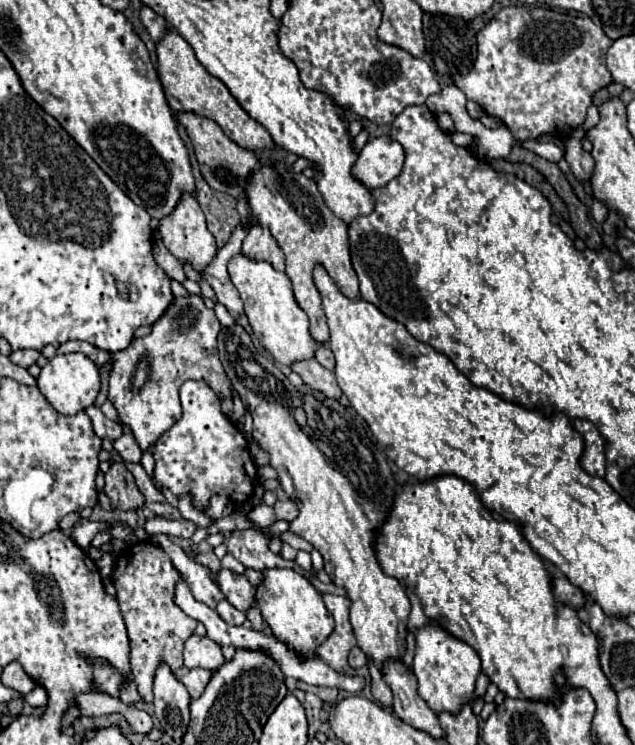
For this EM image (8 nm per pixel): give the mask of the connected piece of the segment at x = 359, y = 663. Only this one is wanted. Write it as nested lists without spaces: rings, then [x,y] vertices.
[[[354,647],[354,649],[350,651],[350,657],[348,657],[348,665],[350,665],[350,669],[360,669],[360,667],[364,667],[366,663],[368,663],[366,655],[364,655],[358,647]]]

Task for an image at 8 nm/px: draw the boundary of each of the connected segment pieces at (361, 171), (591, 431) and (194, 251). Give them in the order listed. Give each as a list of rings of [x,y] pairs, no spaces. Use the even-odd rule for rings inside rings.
[[[376,137],[360,151],[352,173],[368,189],[378,189],[400,175],[404,157],[406,155],[398,141],[392,137]]]
[[[584,419],[572,421],[574,431],[578,431],[584,437],[584,455],[582,455],[582,467],[590,475],[604,477],[606,473],[606,441],[602,439],[598,427],[594,423]]]
[[[184,195],[178,203],[178,207],[174,209],[174,213],[170,213],[168,217],[160,219],[160,225],[158,225],[158,231],[162,235],[162,243],[166,245],[166,249],[178,257],[178,261],[184,265],[184,263],[190,263],[194,267],[194,271],[202,275],[202,271],[206,271],[206,267],[216,259],[216,253],[218,253],[218,247],[216,247],[216,239],[214,235],[210,235],[208,227],[206,227],[206,219],[202,215],[202,209],[198,205],[198,201],[192,197],[192,195]]]

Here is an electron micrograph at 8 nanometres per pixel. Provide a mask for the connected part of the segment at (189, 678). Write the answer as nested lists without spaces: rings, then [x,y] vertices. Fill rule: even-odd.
[[[190,669],[190,671],[184,671],[178,679],[180,679],[180,683],[186,685],[190,697],[198,699],[204,693],[210,677],[212,677],[212,671],[208,671],[208,669]]]

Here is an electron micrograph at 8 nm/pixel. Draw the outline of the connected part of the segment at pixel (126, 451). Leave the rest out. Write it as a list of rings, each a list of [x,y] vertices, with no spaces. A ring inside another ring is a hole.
[[[124,431],[124,435],[114,441],[114,449],[122,455],[124,461],[138,463],[140,457],[142,457],[142,449],[138,447],[138,443],[136,443],[136,439],[134,439],[134,435],[130,431]]]

